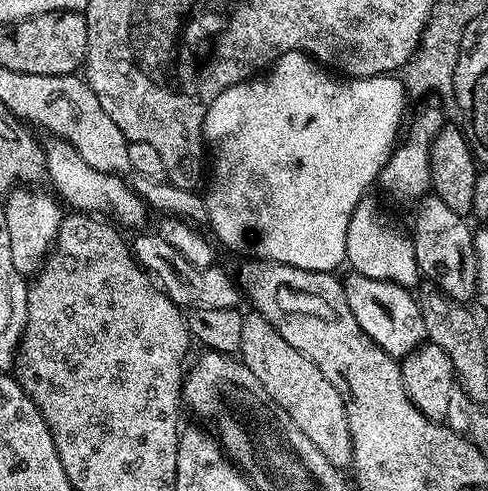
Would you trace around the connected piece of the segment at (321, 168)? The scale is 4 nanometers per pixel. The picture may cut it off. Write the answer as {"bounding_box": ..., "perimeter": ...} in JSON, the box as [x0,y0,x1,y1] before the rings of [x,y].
{"bounding_box":[203,49,407,273],"perimeter":[[[293,49],[290,53],[278,57],[260,75],[227,87],[223,95],[219,95],[211,102],[207,115],[203,119],[203,136],[206,146],[211,150],[211,173],[213,169],[209,190],[204,190],[203,193],[205,216],[207,225],[213,228],[212,236],[218,242],[221,240],[227,248],[234,249],[237,253],[245,253],[241,255],[252,254],[254,258],[265,263],[290,265],[307,271],[323,271],[324,273],[333,273],[340,265],[344,266],[346,264],[347,225],[356,205],[370,192],[369,188],[372,185],[374,188],[375,182],[380,178],[381,168],[387,163],[387,159],[398,144],[399,134],[402,132],[401,116],[405,113],[405,97],[407,98],[407,90],[400,76],[382,75],[342,79],[314,61],[308,53],[303,53],[299,49]]]}

